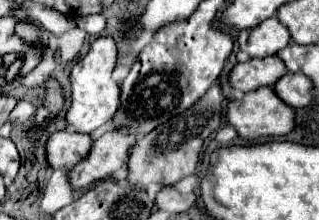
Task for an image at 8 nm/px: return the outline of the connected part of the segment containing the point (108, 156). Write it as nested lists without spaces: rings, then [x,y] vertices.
[[[121,129],[105,131],[97,141],[93,141],[91,153],[85,161],[79,161],[69,171],[69,183],[73,189],[87,189],[97,181],[109,177],[113,171],[121,169],[127,161],[129,147],[135,143],[135,137],[121,133]]]

